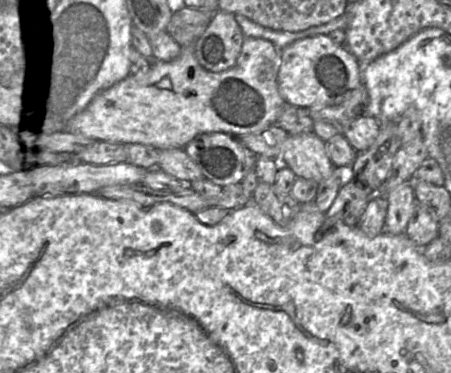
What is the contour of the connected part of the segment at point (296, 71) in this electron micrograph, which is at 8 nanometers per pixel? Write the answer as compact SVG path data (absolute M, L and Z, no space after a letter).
M329 35L297 40L280 50L280 55L278 91L290 105L300 108L338 105L362 83L362 65L347 48L336 45Z

